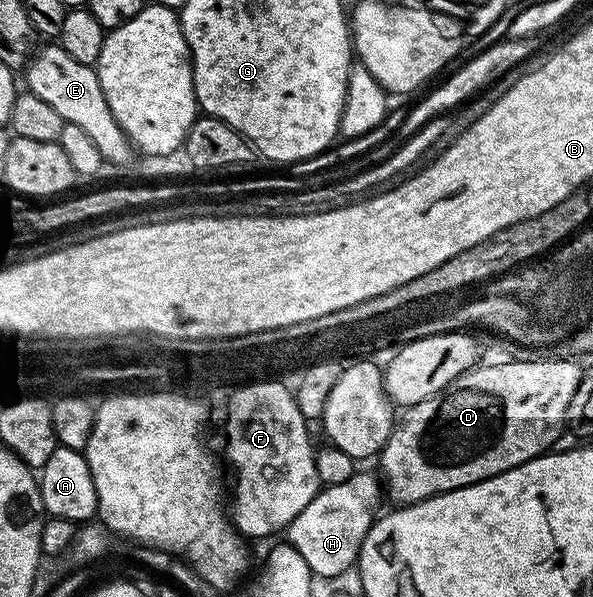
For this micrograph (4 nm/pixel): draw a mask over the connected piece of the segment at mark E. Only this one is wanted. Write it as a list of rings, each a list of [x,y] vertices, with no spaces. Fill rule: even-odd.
[[[48,43],[45,49],[37,48],[33,52],[27,66],[28,73],[27,92],[38,95],[45,103],[50,103],[58,115],[67,124],[82,127],[90,140],[102,151],[105,162],[111,165],[124,165],[134,154],[134,146],[127,135],[118,127],[110,107],[104,102],[102,83],[98,79],[95,68],[90,65],[78,63],[78,59],[70,59],[66,51],[59,44]]]

